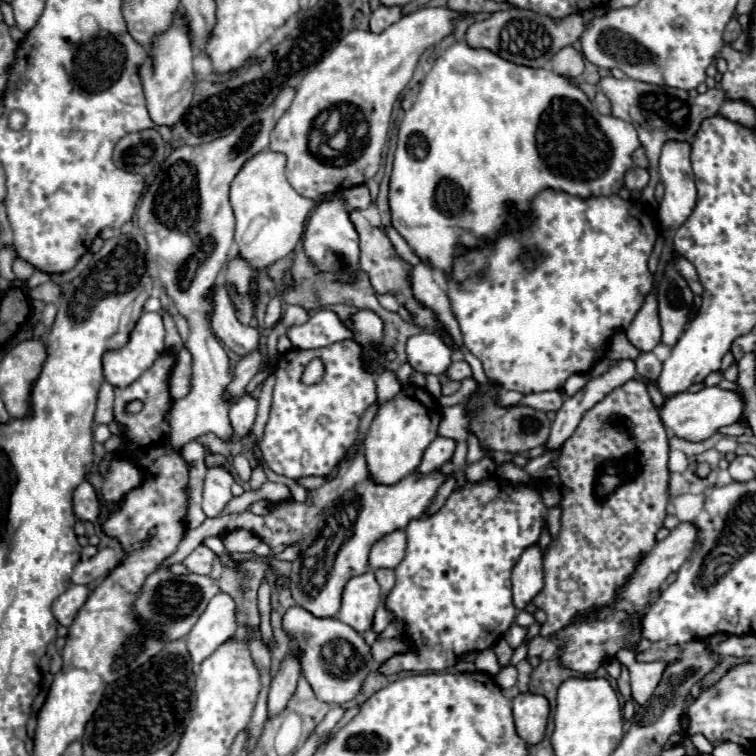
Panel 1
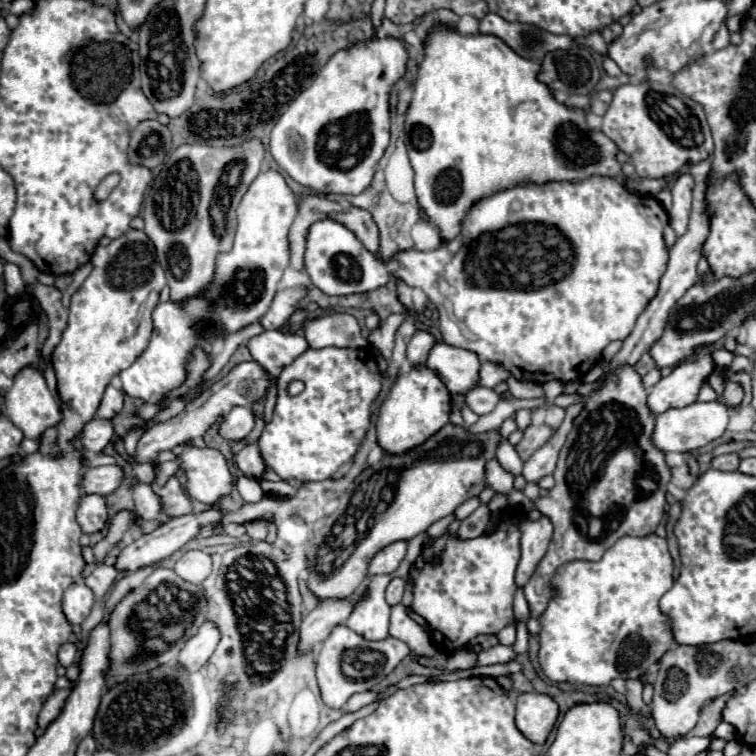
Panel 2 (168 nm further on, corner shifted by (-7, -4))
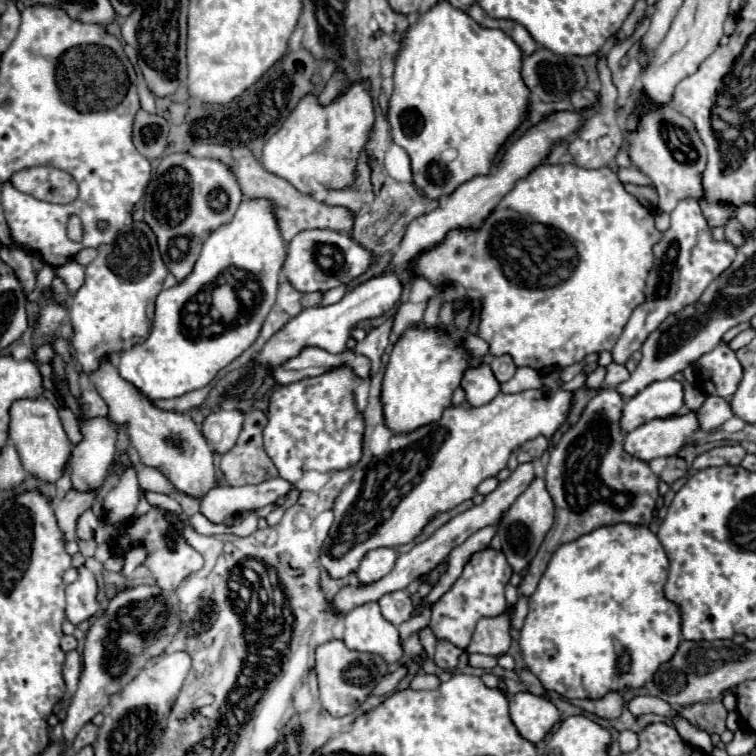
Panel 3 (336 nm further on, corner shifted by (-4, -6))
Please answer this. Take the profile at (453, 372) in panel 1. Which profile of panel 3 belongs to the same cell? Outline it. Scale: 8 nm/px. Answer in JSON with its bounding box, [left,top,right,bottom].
[490,355,518,383]

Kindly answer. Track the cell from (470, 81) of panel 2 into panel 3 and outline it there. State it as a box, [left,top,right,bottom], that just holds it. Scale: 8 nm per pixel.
[388,1,528,199]

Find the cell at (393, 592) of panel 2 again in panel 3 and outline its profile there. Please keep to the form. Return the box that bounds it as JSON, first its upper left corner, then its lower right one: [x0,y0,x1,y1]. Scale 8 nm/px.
[378,591,414,625]

